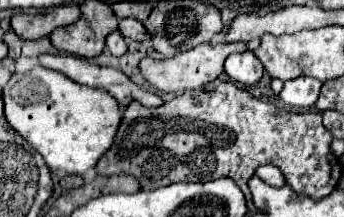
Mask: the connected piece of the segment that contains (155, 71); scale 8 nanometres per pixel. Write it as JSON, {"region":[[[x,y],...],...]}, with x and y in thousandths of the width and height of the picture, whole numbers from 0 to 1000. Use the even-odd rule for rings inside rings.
{"region":[[[677,194],[677,203],[584,203],[567,212],[561,230],[544,230],[538,249],[515,249],[503,267],[480,267],[480,276],[456,276],[456,267],[416,267],[404,286],[404,323],[416,341],[416,359],[451,396],[468,424],[538,424],[538,415],[573,415],[602,396],[608,378],[619,378],[642,332],[648,332],[648,286],[666,249],[677,240],[706,240],[718,221],[712,194]]]}

